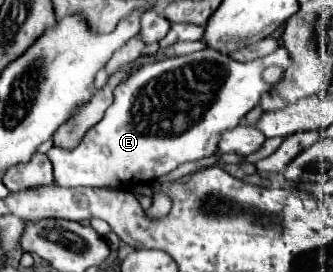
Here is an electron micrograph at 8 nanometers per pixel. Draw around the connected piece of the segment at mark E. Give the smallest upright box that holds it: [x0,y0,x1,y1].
[46,47,288,189]

